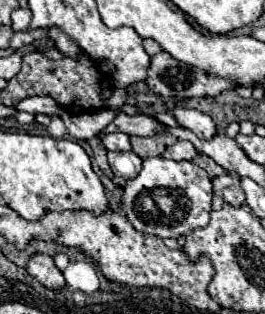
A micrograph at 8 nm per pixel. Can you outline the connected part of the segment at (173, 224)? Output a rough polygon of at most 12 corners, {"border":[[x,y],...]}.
{"border":[[145,158],[121,210],[137,232],[203,228],[211,178],[193,162]]}

